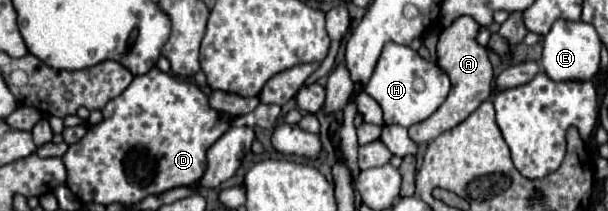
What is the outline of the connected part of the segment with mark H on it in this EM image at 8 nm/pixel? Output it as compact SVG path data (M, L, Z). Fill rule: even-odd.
M387 43L383 47L373 77L365 85L365 93L369 93L381 105L385 125L401 125L401 127L411 127L429 119L445 101L449 89L451 81L437 63L427 61L411 47L397 43Z

